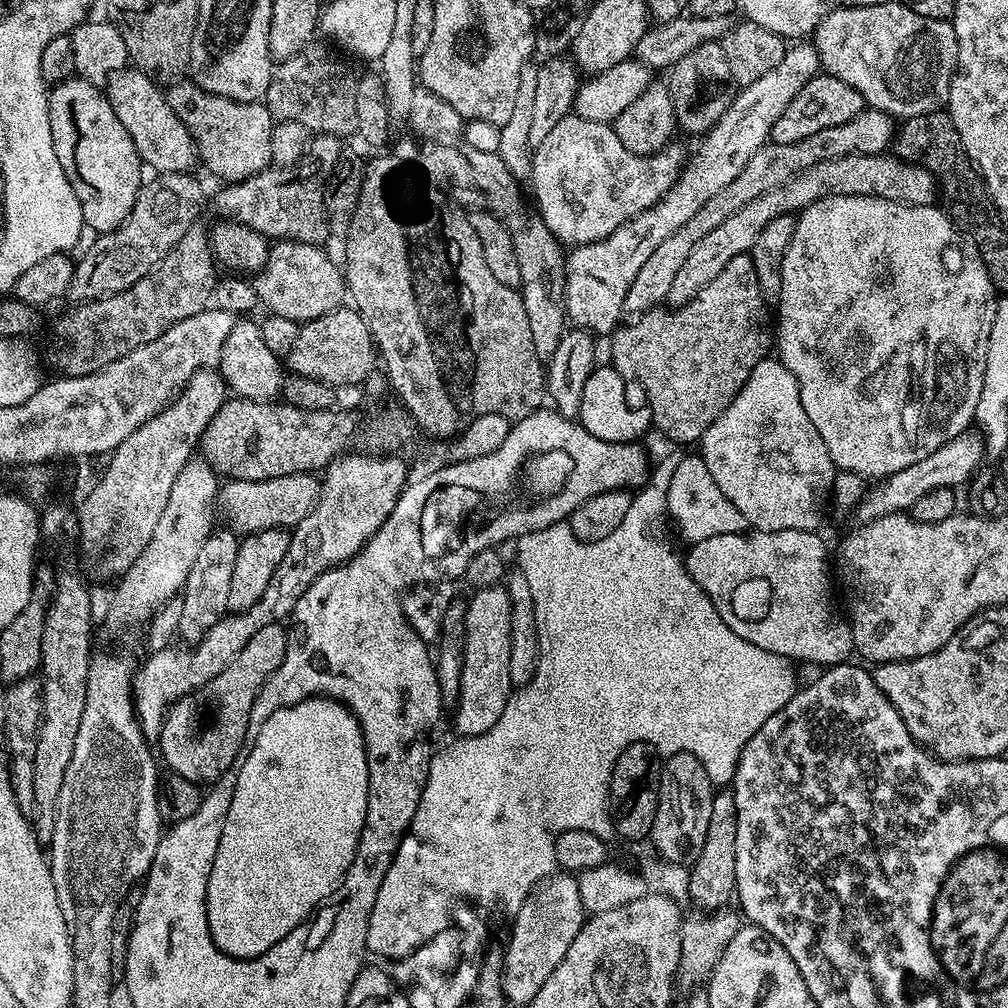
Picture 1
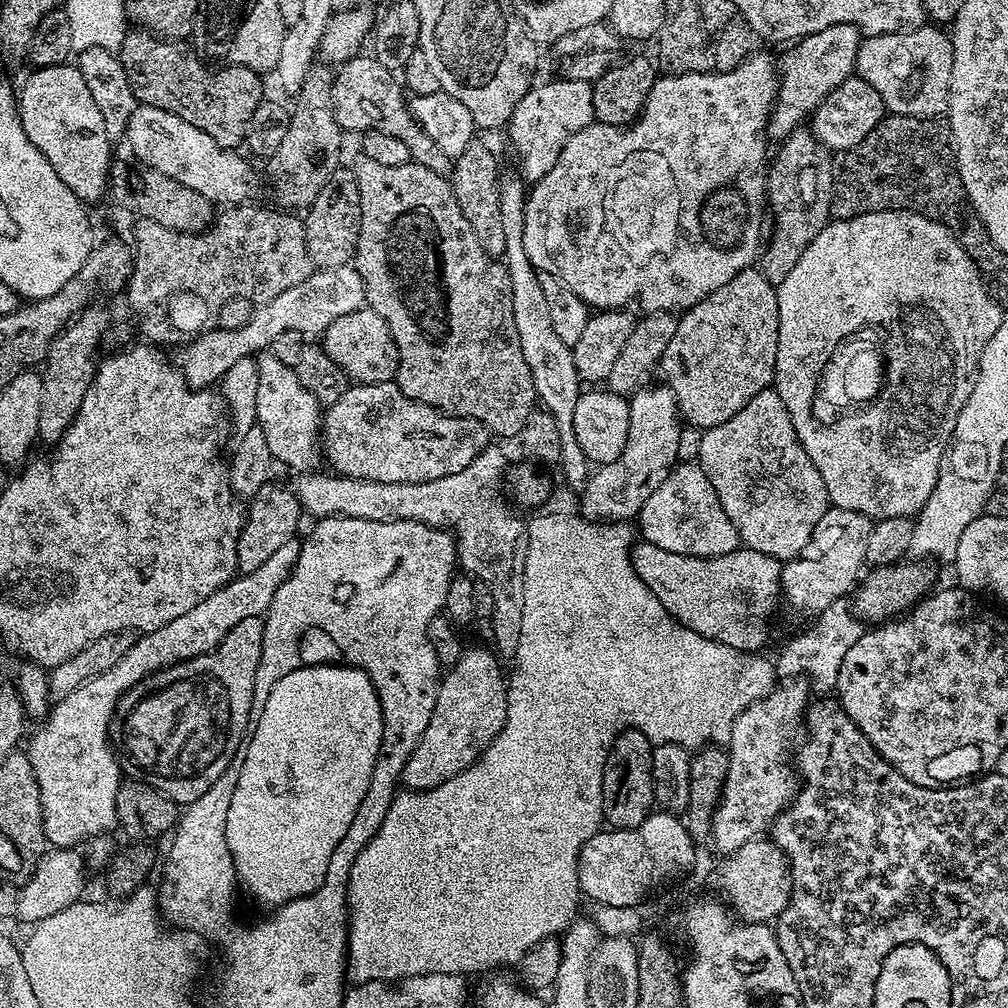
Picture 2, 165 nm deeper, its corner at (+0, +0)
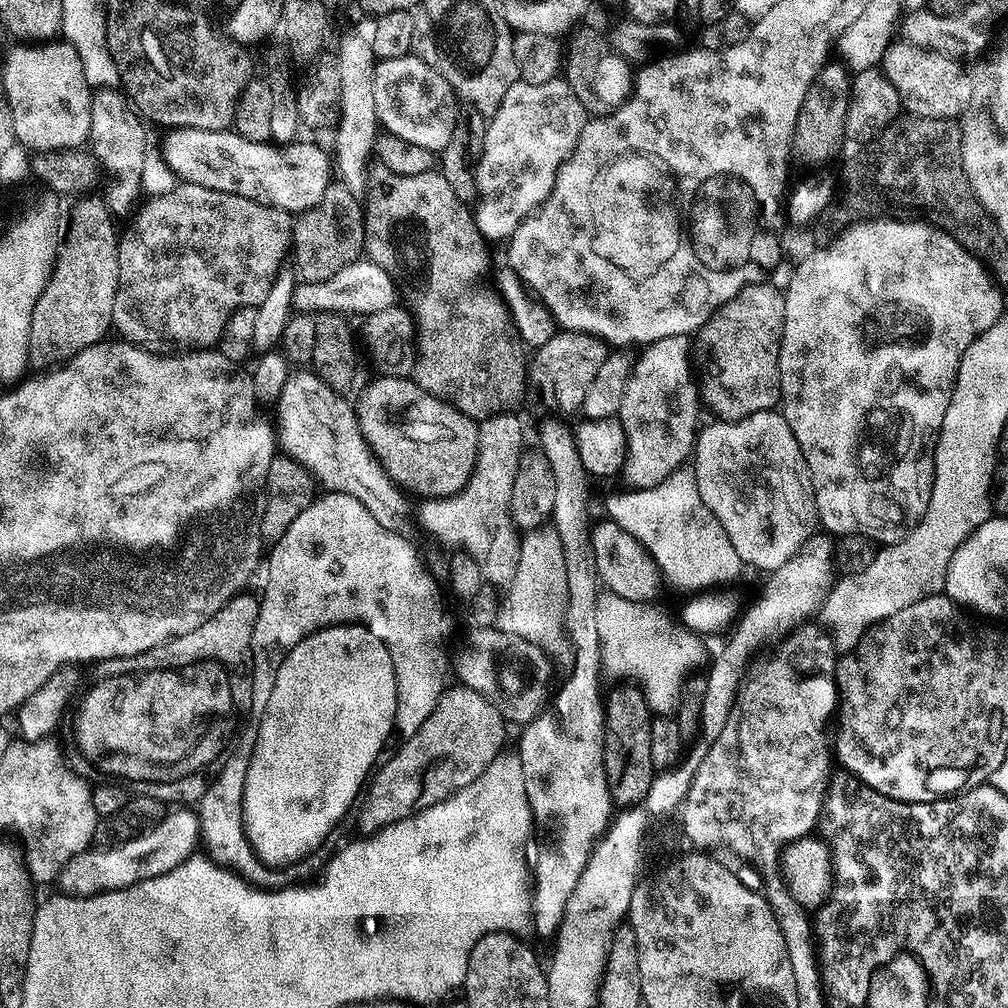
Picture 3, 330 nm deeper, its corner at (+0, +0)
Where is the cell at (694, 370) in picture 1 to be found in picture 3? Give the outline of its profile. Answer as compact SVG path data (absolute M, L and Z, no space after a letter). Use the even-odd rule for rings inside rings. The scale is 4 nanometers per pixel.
M761 282L758 284L748 284L741 292L734 294L734 298L730 298L728 302L723 304L717 312L714 313L709 320L700 328L699 332L694 336L694 368L698 373L698 383L700 385L700 395L703 403L706 405L707 411L713 417L725 420L741 420L750 414L758 414L759 412L773 411L780 403L780 371L778 370L778 358L780 357L780 343L782 342L782 330L784 329L784 315L786 314L786 306L784 305L784 294L781 289L777 288L771 282Z

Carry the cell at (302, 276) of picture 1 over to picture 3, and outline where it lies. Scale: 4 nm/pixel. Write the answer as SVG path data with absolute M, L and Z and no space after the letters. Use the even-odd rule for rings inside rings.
M177 183L166 194L148 198L139 205L135 213L136 221L119 237L116 250L118 262L118 290L114 294L114 310L111 327L119 339L129 344L139 344L149 352L167 353L169 350L208 350L219 345L220 335L226 322L238 308L255 308L266 298L270 286L276 281L276 273L281 271L284 255L287 257L292 243L293 221L289 213L269 204L259 204L257 200L242 198L238 194L226 194L222 190L210 190L197 184Z

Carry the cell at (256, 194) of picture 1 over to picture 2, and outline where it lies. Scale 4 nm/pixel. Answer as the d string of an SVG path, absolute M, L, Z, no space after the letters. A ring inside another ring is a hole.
M315 62L309 67L305 81L298 95L295 97L296 108L290 112L290 130L286 130L286 138L282 138L282 146L273 156L267 157L268 180L272 183L272 192L276 195L275 203L284 210L307 210L318 198L318 190L326 186L330 177L337 175L340 164L340 136L342 129L336 120L335 110L332 105L332 85L334 72L327 63Z

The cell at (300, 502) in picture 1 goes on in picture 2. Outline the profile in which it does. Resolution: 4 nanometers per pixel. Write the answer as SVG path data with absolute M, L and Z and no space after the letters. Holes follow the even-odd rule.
M495 446L481 450L478 458L466 466L466 470L458 470L458 474L446 474L446 478L438 478L430 482L370 482L362 478L350 478L339 474L322 476L318 470L297 475L294 491L301 509L312 518L326 516L345 516L346 518L366 518L370 522L386 522L387 520L419 520L432 528L443 529L447 526L454 533L458 564L467 575L485 580L490 586L490 594L494 594L494 610L490 617L492 636L496 639L494 648L501 657L515 657L518 638L521 637L522 606L525 605L523 593L523 568L526 566L526 550L528 549L528 525L525 517L516 516L516 512L504 501L504 488L500 483L504 480L504 467L508 460L504 452Z

